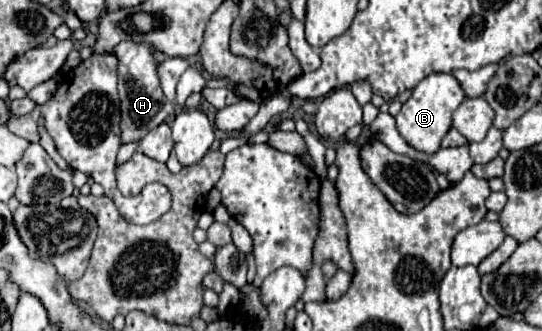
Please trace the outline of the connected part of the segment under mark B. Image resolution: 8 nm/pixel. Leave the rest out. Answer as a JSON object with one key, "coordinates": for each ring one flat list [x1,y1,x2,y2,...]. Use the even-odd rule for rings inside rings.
{"coordinates":[[432,73,426,79,422,79,410,99,402,105,400,113,396,115,396,125,400,135,406,139,408,145,412,145,414,149,422,151,422,153,436,153,440,149,440,141,446,135,446,131,452,127,452,113,456,111,456,107,464,101,464,91,458,83,458,79,450,73]]}

